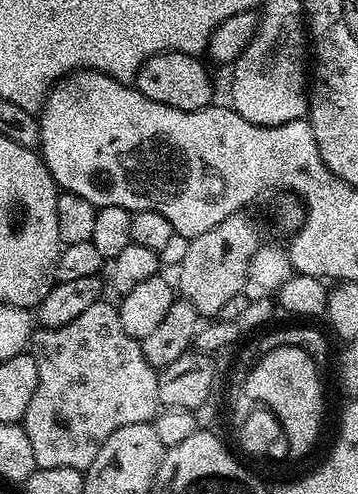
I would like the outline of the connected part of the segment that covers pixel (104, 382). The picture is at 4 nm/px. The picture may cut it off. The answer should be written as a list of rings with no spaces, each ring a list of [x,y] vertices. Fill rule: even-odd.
[[[100,301],[89,305],[85,313],[81,313],[74,321],[69,321],[69,325],[60,327],[44,327],[36,330],[33,335],[33,354],[37,361],[37,389],[33,392],[33,401],[29,401],[29,409],[25,409],[25,417],[21,420],[21,426],[29,437],[29,442],[33,444],[33,457],[35,458],[36,468],[45,469],[77,469],[86,472],[89,465],[93,465],[93,457],[101,453],[101,445],[109,441],[109,437],[125,425],[137,425],[138,423],[150,423],[161,410],[159,402],[159,371],[149,361],[145,361],[142,342],[129,333],[125,333],[125,325],[121,325],[118,306],[114,302]]]

